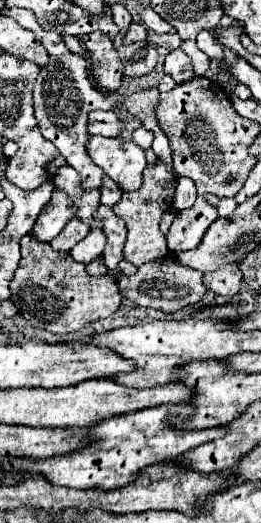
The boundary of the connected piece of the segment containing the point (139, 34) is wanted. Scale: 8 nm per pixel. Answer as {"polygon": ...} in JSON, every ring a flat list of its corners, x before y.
{"polygon":[[132,22,130,24,130,30,126,32,126,36,124,36,124,40,126,42,138,42,138,40,146,40,146,28,144,28,144,24,138,24,138,22]]}

